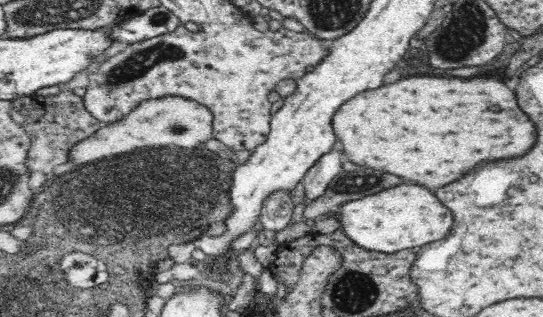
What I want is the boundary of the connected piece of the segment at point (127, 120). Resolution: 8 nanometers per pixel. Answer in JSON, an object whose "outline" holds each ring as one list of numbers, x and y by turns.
{"outline":[[163,96,155,100,139,102,125,118,104,124,95,134,77,142,69,152,69,166,81,165,101,160,107,156,123,154,135,148,145,146,179,146,179,148,195,148,212,138,213,115,200,102,182,96]]}

